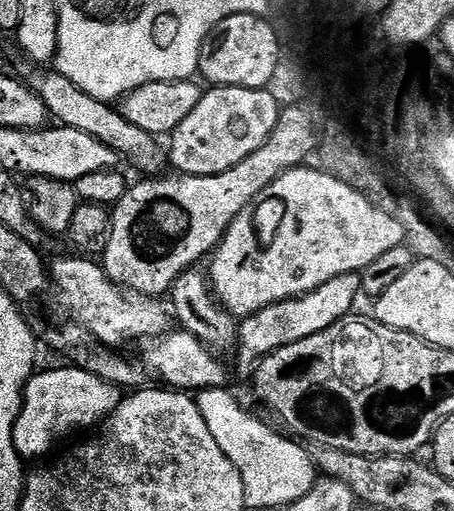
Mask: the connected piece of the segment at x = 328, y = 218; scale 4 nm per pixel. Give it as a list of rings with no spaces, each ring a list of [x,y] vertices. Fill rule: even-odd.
[[[310,165],[293,167],[290,171],[283,171],[282,174],[278,176],[278,179],[272,181],[262,193],[254,198],[253,203],[249,203],[232,221],[232,225],[226,230],[225,237],[221,243],[218,244],[216,250],[213,252],[212,258],[209,260],[209,263],[211,263],[210,267],[208,266],[208,278],[215,299],[217,299],[231,315],[235,317],[255,315],[260,309],[264,309],[273,303],[279,303],[285,299],[294,299],[297,295],[306,295],[312,289],[316,289],[336,277],[362,272],[365,267],[372,265],[372,261],[376,261],[376,257],[380,257],[383,253],[388,253],[388,249],[403,246],[404,236],[405,229],[396,217],[390,216],[384,209],[378,208],[354,187],[350,187],[348,184],[345,184],[344,181],[338,180],[335,176],[329,175],[328,172],[324,170],[315,169],[315,171],[313,171]]]

